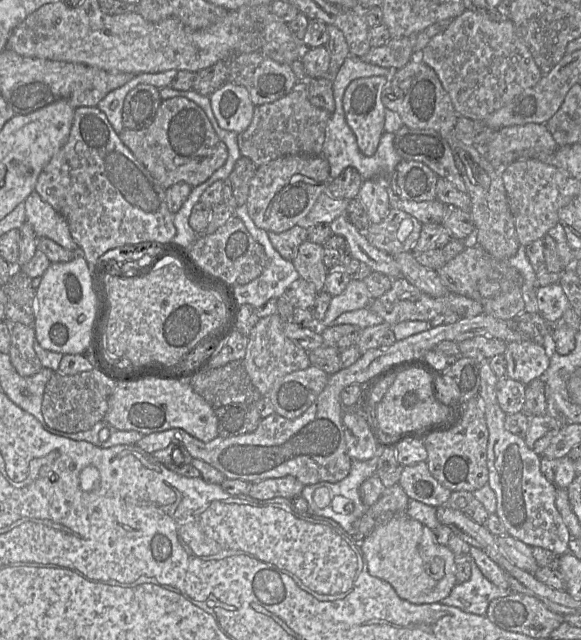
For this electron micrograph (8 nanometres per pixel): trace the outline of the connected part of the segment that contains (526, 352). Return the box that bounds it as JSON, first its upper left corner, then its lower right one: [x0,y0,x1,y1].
[504,341,550,386]

